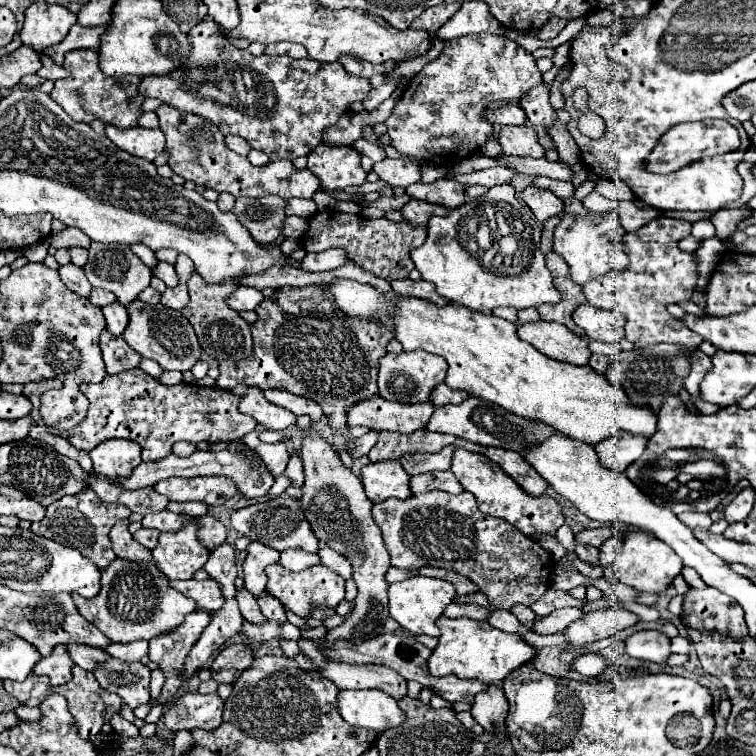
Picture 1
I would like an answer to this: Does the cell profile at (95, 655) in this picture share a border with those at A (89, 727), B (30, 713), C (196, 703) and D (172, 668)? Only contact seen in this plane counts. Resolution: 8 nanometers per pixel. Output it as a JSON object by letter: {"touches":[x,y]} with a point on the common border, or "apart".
{"A":{"touches":[83,668]},"B":"apart","C":"apart","D":"apart"}

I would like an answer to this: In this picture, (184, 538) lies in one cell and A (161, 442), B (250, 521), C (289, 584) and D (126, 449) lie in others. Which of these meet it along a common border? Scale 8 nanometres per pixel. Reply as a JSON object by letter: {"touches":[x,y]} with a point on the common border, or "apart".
{"A":"apart","B":"apart","C":"apart","D":"apart"}

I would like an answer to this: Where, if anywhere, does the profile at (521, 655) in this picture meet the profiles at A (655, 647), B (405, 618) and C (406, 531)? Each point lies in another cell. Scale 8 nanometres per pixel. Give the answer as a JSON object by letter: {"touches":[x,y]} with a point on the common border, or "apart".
{"A":"apart","B":{"touches":[437,626]},"C":{"touches":[466,617]}}

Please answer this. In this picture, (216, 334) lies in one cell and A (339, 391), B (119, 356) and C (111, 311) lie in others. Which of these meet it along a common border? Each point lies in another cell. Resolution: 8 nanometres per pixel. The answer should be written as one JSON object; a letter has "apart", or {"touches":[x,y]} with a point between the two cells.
{"A":{"touches":[244,358]},"B":"apart","C":"apart"}

